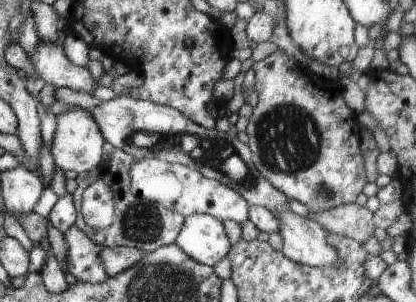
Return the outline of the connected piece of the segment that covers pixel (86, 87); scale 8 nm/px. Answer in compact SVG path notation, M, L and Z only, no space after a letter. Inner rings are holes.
M61 34L59 43L39 43L29 57L37 76L54 87L65 87L78 93L91 93L98 87L97 79L87 69L72 63L63 48L65 34Z

